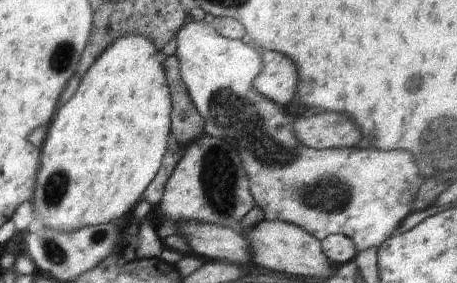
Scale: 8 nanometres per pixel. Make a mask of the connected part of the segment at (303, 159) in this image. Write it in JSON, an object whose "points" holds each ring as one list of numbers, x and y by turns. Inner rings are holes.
{"points":[[189,21,178,33,176,55,180,75,185,83,192,104,204,120,204,133,217,137,233,146,242,158,250,193,263,212,265,219,293,223,322,241,332,234,348,236,357,252,377,249,393,236,393,232,412,213,412,206,422,182,419,165,409,151,399,149,345,150,316,149,306,147,294,133,294,122,299,118,291,116,285,107,262,96,253,86,253,81,261,72,261,55,241,39,221,36,206,21]]}

